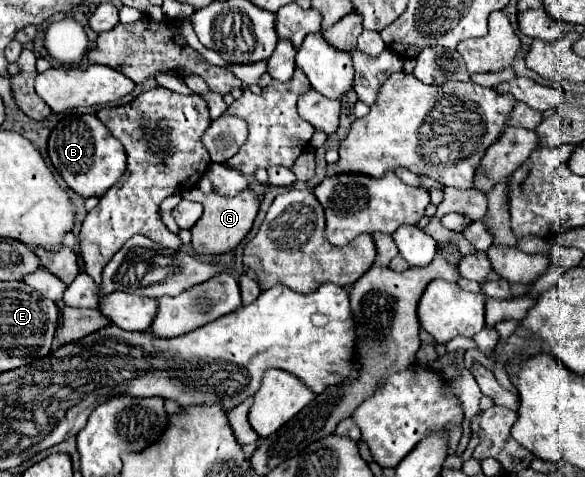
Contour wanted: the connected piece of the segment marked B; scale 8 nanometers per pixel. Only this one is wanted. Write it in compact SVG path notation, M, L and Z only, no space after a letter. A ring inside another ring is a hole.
M72 114L58 122L48 140L48 154L66 184L82 198L102 196L126 172L126 152L94 114Z

